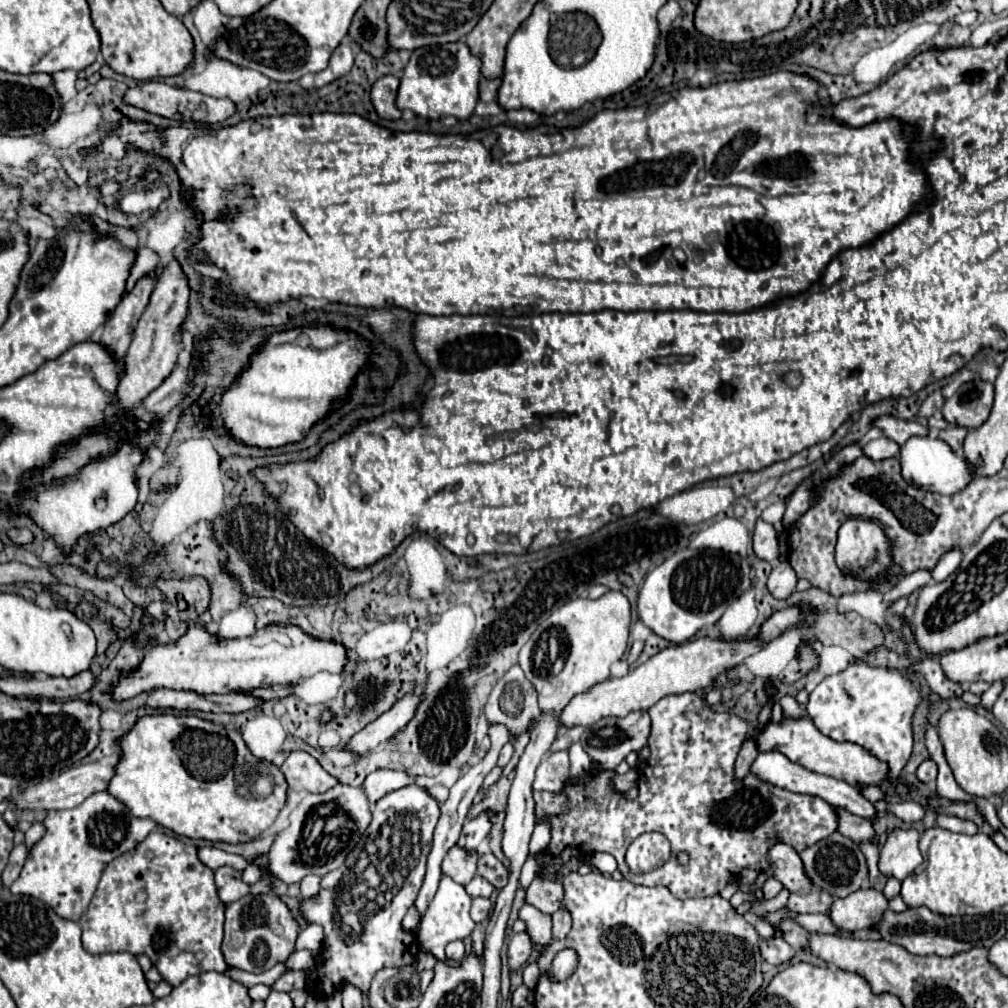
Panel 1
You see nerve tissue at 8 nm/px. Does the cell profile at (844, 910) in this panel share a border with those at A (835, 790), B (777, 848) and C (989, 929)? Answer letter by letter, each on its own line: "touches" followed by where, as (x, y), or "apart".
A: apart
B: apart
C: touches (881, 919)

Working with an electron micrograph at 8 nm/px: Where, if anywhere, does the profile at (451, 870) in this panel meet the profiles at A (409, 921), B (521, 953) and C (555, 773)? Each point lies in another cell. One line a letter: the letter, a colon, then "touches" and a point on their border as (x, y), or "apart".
A: apart
B: apart
C: apart

